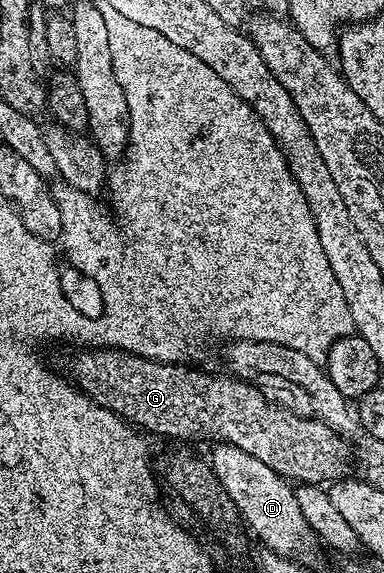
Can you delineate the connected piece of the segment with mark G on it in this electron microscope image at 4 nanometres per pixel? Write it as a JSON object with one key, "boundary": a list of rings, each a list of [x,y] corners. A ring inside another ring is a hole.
{"boundary":[[[83,349],[73,361],[72,380],[91,401],[118,414],[133,425],[173,439],[211,439],[213,443],[241,448],[247,455],[277,471],[288,481],[306,485],[327,485],[340,480],[347,471],[348,444],[341,434],[325,422],[301,417],[280,404],[271,402],[258,388],[235,377],[217,377],[180,362],[154,361],[133,356],[120,349]]]}

